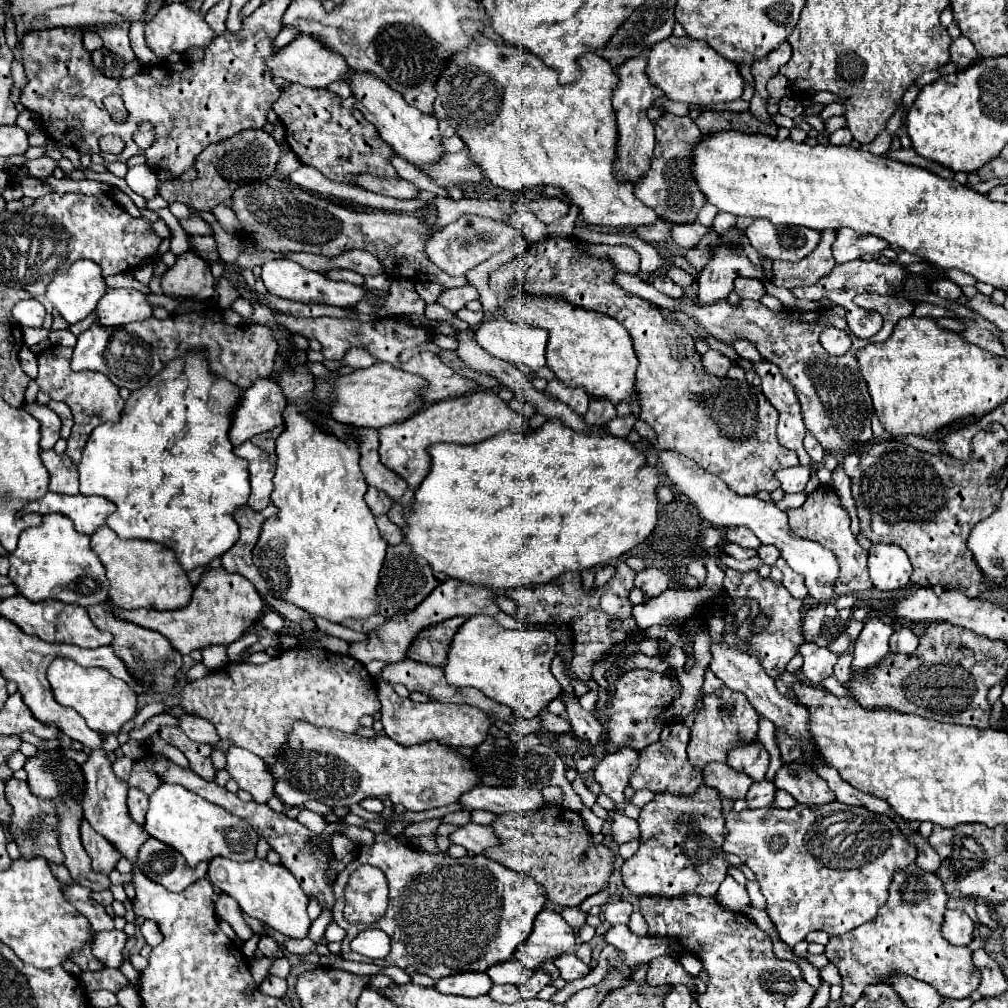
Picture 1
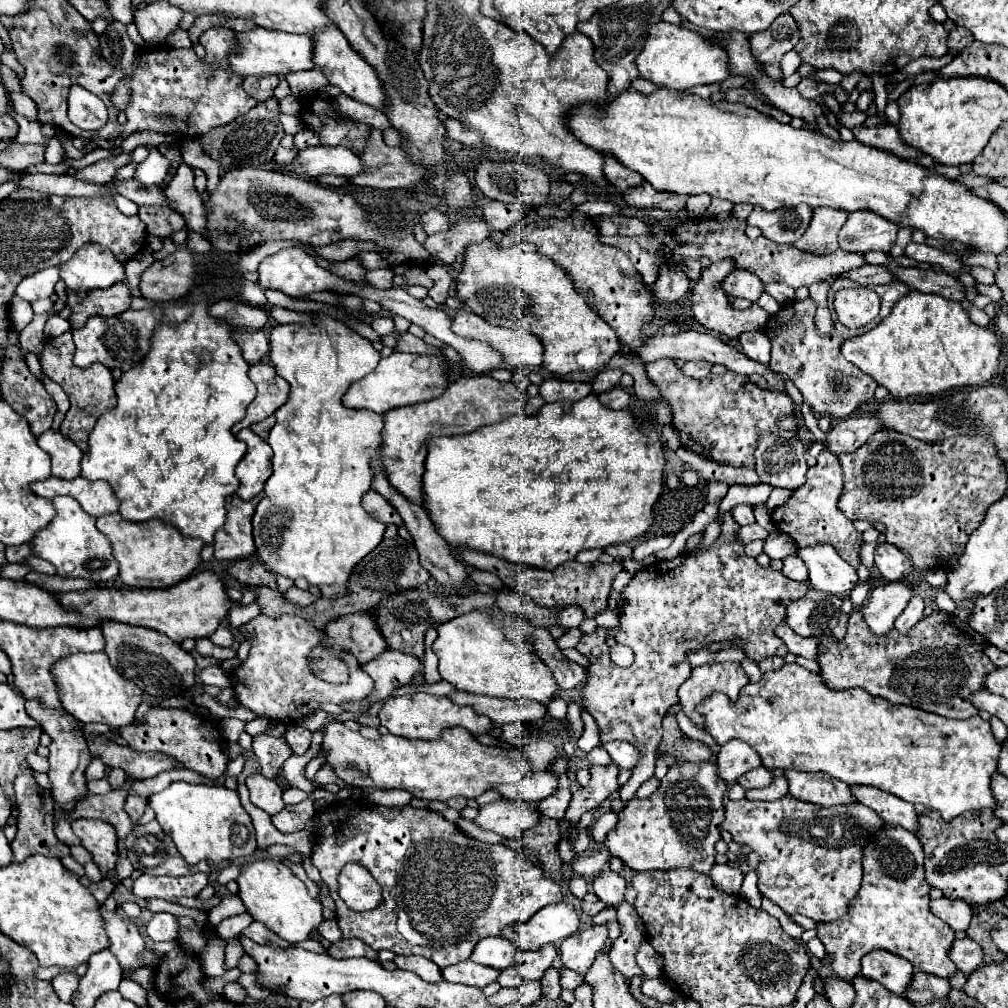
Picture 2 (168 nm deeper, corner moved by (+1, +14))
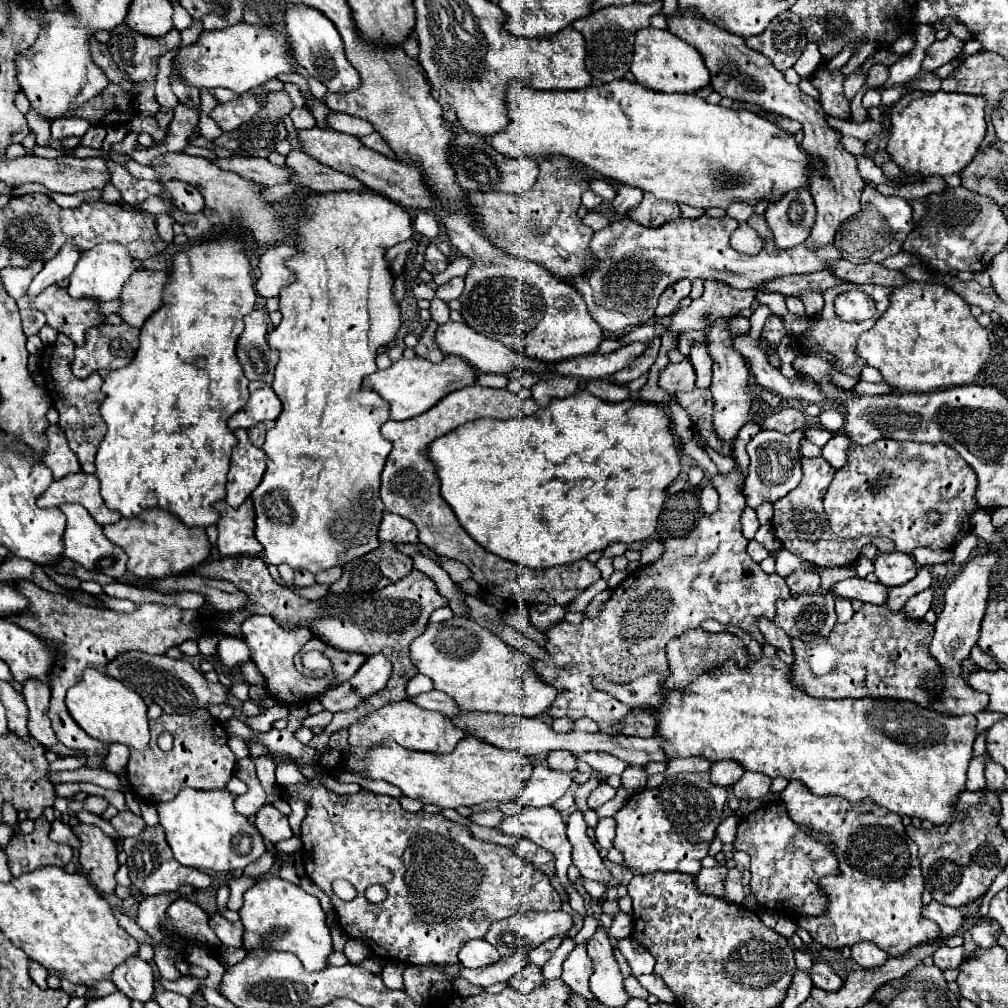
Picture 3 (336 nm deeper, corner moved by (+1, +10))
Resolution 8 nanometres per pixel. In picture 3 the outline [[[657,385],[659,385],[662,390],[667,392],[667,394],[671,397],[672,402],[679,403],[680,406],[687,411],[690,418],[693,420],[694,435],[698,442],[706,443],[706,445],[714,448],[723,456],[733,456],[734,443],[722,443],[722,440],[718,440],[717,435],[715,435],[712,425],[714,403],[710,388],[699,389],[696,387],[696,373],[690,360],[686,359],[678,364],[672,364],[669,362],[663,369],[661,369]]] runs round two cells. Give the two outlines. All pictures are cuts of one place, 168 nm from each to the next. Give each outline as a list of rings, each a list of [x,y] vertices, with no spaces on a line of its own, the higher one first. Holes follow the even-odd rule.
[[[686,359],[683,362],[669,362],[659,373],[657,385],[667,392],[671,401],[678,403],[676,400],[677,393],[688,393],[696,387],[696,373],[691,365],[691,361]]]
[[[695,387],[692,392],[677,393],[676,400],[689,414],[694,423],[694,435],[698,442],[706,443],[723,456],[733,456],[734,443],[722,443],[717,439],[712,425],[713,397],[710,388]]]

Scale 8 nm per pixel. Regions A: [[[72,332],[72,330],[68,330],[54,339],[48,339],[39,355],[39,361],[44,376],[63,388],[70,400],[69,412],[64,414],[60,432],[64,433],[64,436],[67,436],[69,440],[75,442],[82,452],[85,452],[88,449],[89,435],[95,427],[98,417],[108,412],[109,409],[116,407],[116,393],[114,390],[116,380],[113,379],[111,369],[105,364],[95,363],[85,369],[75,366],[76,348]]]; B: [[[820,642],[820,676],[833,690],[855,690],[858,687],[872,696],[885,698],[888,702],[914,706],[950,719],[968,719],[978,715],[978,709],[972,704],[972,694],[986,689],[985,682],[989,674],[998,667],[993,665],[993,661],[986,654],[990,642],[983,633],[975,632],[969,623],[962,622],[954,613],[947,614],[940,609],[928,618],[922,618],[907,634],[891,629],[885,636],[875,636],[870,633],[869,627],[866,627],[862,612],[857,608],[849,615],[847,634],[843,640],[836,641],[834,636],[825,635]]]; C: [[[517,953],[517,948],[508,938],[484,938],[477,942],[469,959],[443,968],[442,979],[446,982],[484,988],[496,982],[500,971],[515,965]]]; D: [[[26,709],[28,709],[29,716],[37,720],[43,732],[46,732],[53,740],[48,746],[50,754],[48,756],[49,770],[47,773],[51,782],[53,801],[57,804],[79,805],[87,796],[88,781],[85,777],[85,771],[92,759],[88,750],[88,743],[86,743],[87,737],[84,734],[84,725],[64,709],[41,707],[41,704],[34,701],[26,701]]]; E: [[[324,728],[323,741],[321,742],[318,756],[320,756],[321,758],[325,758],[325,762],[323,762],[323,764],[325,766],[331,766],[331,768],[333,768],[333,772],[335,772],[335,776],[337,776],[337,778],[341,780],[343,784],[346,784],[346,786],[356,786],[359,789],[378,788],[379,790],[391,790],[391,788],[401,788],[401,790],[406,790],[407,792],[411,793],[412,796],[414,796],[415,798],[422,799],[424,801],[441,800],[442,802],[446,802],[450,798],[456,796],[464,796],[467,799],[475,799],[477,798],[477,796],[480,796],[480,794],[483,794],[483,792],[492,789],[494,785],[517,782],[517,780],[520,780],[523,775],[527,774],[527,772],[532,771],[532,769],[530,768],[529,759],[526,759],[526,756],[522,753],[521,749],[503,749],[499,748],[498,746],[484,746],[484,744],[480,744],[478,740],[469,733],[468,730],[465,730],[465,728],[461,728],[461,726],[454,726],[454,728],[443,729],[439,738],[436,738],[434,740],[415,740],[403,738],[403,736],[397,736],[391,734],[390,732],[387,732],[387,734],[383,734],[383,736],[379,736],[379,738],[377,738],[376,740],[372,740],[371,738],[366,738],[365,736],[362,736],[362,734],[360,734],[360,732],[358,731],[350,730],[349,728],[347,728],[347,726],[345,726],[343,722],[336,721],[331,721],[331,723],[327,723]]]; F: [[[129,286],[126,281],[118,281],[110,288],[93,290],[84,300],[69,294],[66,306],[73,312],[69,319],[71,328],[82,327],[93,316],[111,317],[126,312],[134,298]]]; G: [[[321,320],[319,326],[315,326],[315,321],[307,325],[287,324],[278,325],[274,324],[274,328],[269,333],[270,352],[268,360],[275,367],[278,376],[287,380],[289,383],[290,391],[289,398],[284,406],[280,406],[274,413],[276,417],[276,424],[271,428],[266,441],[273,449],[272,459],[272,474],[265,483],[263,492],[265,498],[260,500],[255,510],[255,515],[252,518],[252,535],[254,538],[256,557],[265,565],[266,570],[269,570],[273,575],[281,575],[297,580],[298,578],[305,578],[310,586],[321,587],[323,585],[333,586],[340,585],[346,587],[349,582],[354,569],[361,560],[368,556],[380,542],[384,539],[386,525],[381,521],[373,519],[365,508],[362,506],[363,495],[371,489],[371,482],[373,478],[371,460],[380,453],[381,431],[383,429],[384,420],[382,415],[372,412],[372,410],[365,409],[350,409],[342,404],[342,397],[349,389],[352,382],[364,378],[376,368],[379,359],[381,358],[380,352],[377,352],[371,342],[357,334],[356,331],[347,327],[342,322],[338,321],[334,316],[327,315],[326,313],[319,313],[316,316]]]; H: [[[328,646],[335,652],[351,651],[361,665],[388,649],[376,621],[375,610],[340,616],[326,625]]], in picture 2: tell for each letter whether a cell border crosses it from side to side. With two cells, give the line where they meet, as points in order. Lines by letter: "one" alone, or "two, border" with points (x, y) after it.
A: one
B: one
C: two, border (470, 959), (485, 965), (500, 970)
D: one
E: one
F: one
G: one
H: one

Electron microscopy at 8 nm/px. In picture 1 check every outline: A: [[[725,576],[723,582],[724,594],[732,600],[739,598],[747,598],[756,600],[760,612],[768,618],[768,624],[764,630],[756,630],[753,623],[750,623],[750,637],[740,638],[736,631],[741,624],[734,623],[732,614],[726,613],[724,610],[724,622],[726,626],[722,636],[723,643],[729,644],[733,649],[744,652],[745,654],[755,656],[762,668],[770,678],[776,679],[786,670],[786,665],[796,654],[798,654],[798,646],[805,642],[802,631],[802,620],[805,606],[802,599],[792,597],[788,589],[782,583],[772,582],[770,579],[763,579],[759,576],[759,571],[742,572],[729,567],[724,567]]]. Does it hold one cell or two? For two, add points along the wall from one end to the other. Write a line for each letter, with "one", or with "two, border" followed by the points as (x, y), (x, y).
A: one

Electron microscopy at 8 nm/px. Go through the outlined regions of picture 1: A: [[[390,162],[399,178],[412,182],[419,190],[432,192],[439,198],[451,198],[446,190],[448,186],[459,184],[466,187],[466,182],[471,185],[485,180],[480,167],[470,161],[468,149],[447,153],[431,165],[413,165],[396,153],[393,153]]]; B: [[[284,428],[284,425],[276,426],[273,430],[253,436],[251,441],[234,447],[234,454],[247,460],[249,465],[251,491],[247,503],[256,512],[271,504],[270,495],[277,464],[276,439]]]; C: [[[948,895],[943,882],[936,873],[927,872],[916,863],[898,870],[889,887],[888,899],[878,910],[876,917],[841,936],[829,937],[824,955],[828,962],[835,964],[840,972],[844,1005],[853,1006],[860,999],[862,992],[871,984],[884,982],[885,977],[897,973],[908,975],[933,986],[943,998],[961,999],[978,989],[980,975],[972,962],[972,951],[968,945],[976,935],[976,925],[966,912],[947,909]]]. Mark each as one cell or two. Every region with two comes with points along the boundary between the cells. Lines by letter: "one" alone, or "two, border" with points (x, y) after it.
A: two, border (416, 166), (431, 178), (445, 189)
B: two, border (251, 440), (265, 451), (274, 453)
C: two, border (947, 909), (942, 914), (940, 933), (953, 945), (966, 947)

